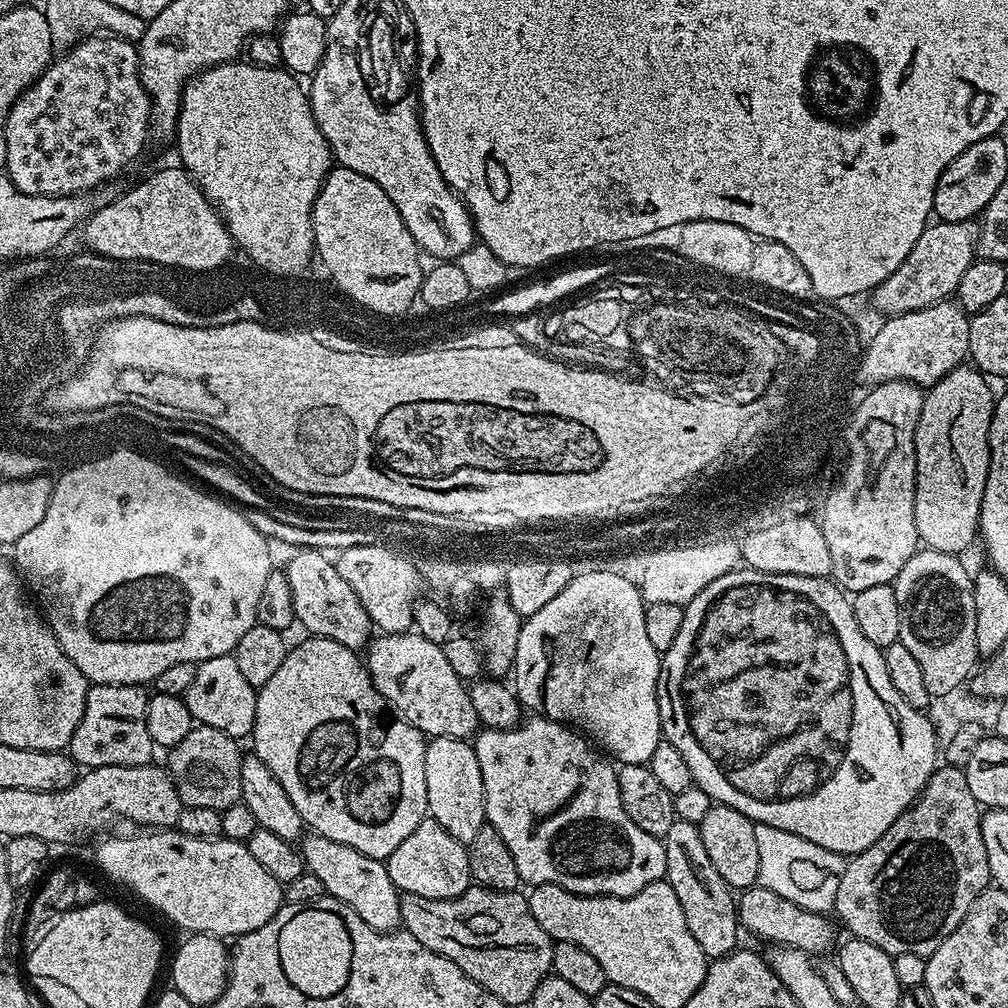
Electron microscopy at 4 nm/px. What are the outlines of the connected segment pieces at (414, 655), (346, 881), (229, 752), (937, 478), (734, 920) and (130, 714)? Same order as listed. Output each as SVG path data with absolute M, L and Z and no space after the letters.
M409 630L377 635L367 645L367 652L366 667L372 679L372 685L376 687L378 694L382 694L385 705L391 711L392 708L396 711L395 715L399 719L414 726L428 738L445 736L468 740L475 737L481 727L481 722L478 714L474 714L474 702L470 702L470 694L465 681L460 680L458 674L454 674L450 662L446 662L446 654L441 645L430 642L430 638L422 638L414 630Z
M308 834L299 841L300 857L304 859L307 871L322 882L325 893L333 900L342 902L379 932L394 932L401 927L400 922L400 897L394 882L390 882L390 874L385 861L375 860L358 850L354 846L342 846L342 842L334 842L325 836Z
M201 724L194 726L178 746L167 753L166 767L172 775L178 798L183 807L210 806L221 810L241 803L242 790L242 751L237 737L228 736L222 730L214 730Z
M961 366L955 368L950 374L946 374L946 378L942 378L937 384L931 385L925 391L924 394L924 405L922 406L922 414L918 418L918 426L916 427L916 493L914 494L914 522L918 526L918 534L920 535L920 544L924 548L933 548L939 552L951 552L953 554L964 554L964 551L971 546L972 543L977 543L978 533L980 531L980 511L982 510L982 490L986 490L986 474L990 470L990 418L992 417L992 405L994 403L994 391L990 385L989 377L985 376L979 368L975 366Z
M678 818L671 824L663 842L667 868L665 879L675 887L675 894L686 917L686 926L689 927L690 934L694 934L698 946L702 946L709 961L737 951L739 944L736 943L742 937L738 904L732 889L710 860L710 854L703 845L699 825Z
M92 684L78 730L70 738L67 753L81 769L98 766L142 766L153 763L154 745L146 730L146 706L150 692L138 684Z

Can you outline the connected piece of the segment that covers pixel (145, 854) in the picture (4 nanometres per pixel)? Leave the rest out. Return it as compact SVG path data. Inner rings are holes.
M167 828L132 830L129 836L112 836L102 841L96 848L96 864L114 883L125 884L188 934L235 938L266 926L285 903L282 885L251 856L247 843L238 840L194 838Z

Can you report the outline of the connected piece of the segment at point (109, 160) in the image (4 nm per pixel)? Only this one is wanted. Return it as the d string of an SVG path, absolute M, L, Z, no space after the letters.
M93 34L85 36L79 44L72 45L63 54L57 55L47 70L35 80L27 90L16 100L10 110L6 130L8 145L6 146L6 165L12 168L11 181L14 187L20 188L22 194L35 196L63 196L91 192L97 186L107 185L123 170L127 164L132 164L144 152L144 143L150 140L150 121L152 118L152 103L140 81L140 53L137 45L131 40L123 40L120 36L111 34Z

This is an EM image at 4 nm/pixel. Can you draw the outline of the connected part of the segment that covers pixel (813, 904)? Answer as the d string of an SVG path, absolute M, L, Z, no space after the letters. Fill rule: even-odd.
M754 823L754 835L758 841L759 883L763 887L774 890L774 894L811 912L828 914L835 909L838 882L842 882L845 857L837 852L822 850L822 846L814 846L814 842L798 838L798 834L774 830L774 826Z

